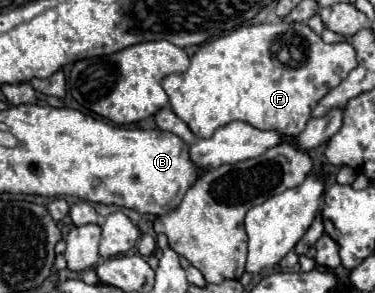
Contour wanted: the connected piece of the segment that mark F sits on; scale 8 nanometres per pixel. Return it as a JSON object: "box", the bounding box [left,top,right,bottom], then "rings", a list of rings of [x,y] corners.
{"box":[161,20,355,138],"rings":[[[281,20],[277,24],[243,26],[227,36],[199,46],[185,74],[171,74],[161,84],[169,94],[173,112],[197,138],[209,138],[217,128],[235,120],[247,122],[257,130],[275,130],[283,136],[297,136],[311,118],[315,104],[331,88],[341,84],[355,66],[355,50],[349,42],[325,44],[307,24],[287,24]]]}

